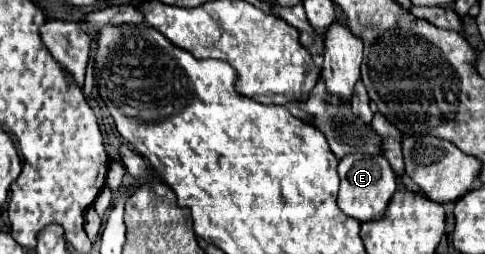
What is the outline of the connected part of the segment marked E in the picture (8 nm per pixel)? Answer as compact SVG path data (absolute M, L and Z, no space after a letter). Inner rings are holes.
M347 155L345 159L339 161L339 177L341 177L341 187L339 187L339 195L337 195L339 209L345 215L349 215L361 223L381 217L397 189L395 173L393 173L389 161L381 155L377 155L377 157Z

